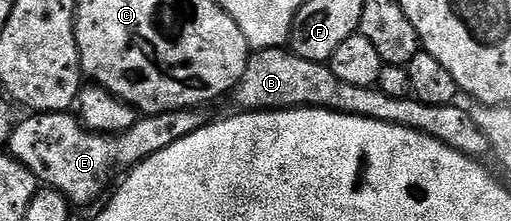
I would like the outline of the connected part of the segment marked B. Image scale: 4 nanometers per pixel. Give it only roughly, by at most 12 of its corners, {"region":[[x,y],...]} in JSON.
{"region":[[290,49],[256,50],[240,112],[316,107],[408,127],[463,155],[491,146],[459,105],[341,81]]}

